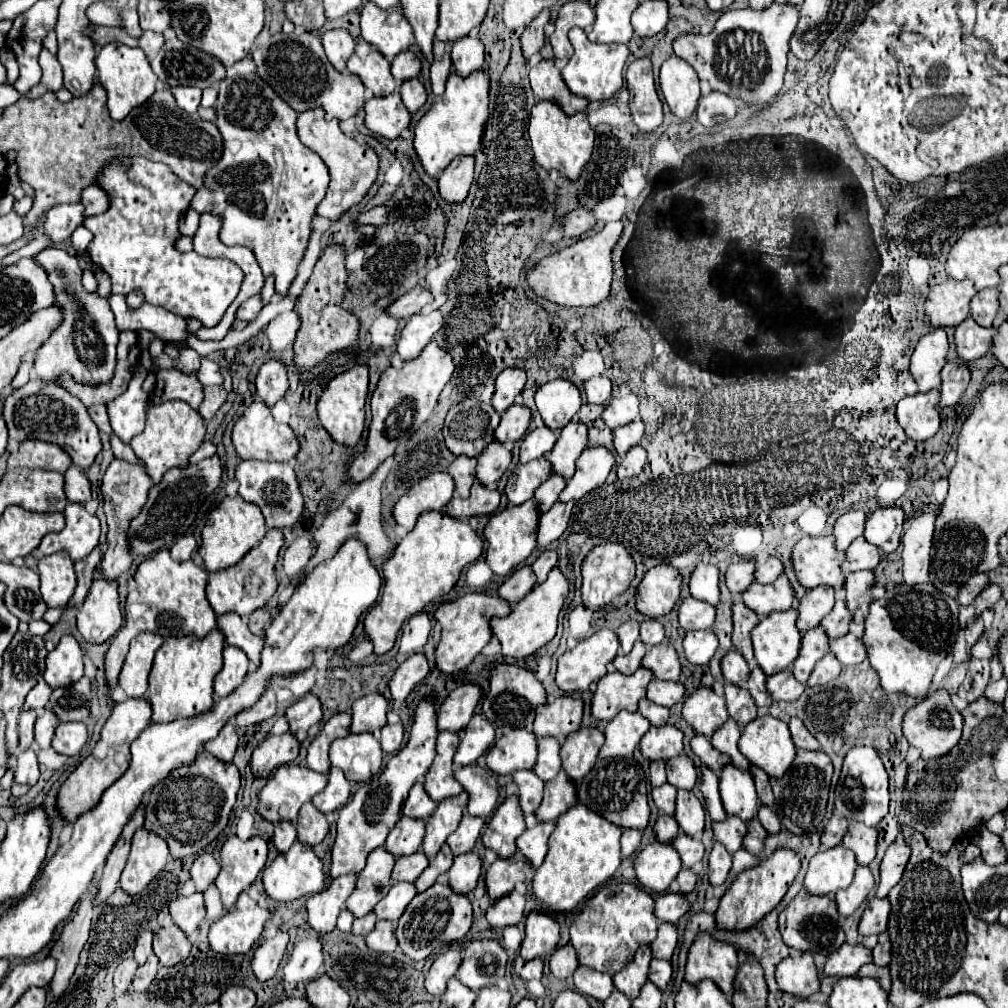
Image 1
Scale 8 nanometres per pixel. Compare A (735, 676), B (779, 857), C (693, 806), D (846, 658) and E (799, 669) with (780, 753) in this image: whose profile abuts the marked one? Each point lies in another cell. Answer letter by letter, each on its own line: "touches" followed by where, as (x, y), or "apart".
A: apart
B: apart
C: apart
D: apart
E: apart

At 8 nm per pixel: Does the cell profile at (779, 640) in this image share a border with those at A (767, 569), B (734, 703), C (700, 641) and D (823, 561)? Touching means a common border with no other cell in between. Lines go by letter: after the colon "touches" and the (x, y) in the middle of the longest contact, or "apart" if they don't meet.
A: apart
B: apart
C: apart
D: apart

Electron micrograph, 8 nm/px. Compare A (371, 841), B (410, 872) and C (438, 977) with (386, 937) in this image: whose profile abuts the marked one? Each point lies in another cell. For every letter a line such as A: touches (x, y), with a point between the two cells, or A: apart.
A: apart
B: apart
C: apart

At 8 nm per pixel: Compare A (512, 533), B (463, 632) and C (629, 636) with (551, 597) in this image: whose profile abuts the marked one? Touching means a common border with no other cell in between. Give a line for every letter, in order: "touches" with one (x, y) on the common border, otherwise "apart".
A: apart
B: touches (497, 616)
C: apart

